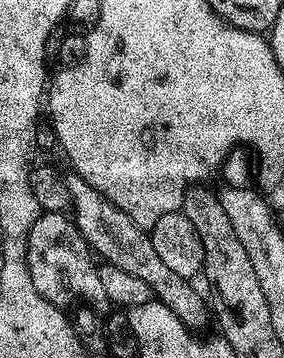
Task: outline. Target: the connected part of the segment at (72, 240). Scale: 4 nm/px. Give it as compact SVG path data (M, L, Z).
M41 212L38 215L35 226L31 226L29 231L29 249L25 255L25 263L29 265L35 290L39 290L39 294L43 294L47 302L62 310L84 306L92 308L98 314L110 311L107 290L103 290L103 282L99 282L98 265L93 264L93 260L95 261L93 249L66 213Z

